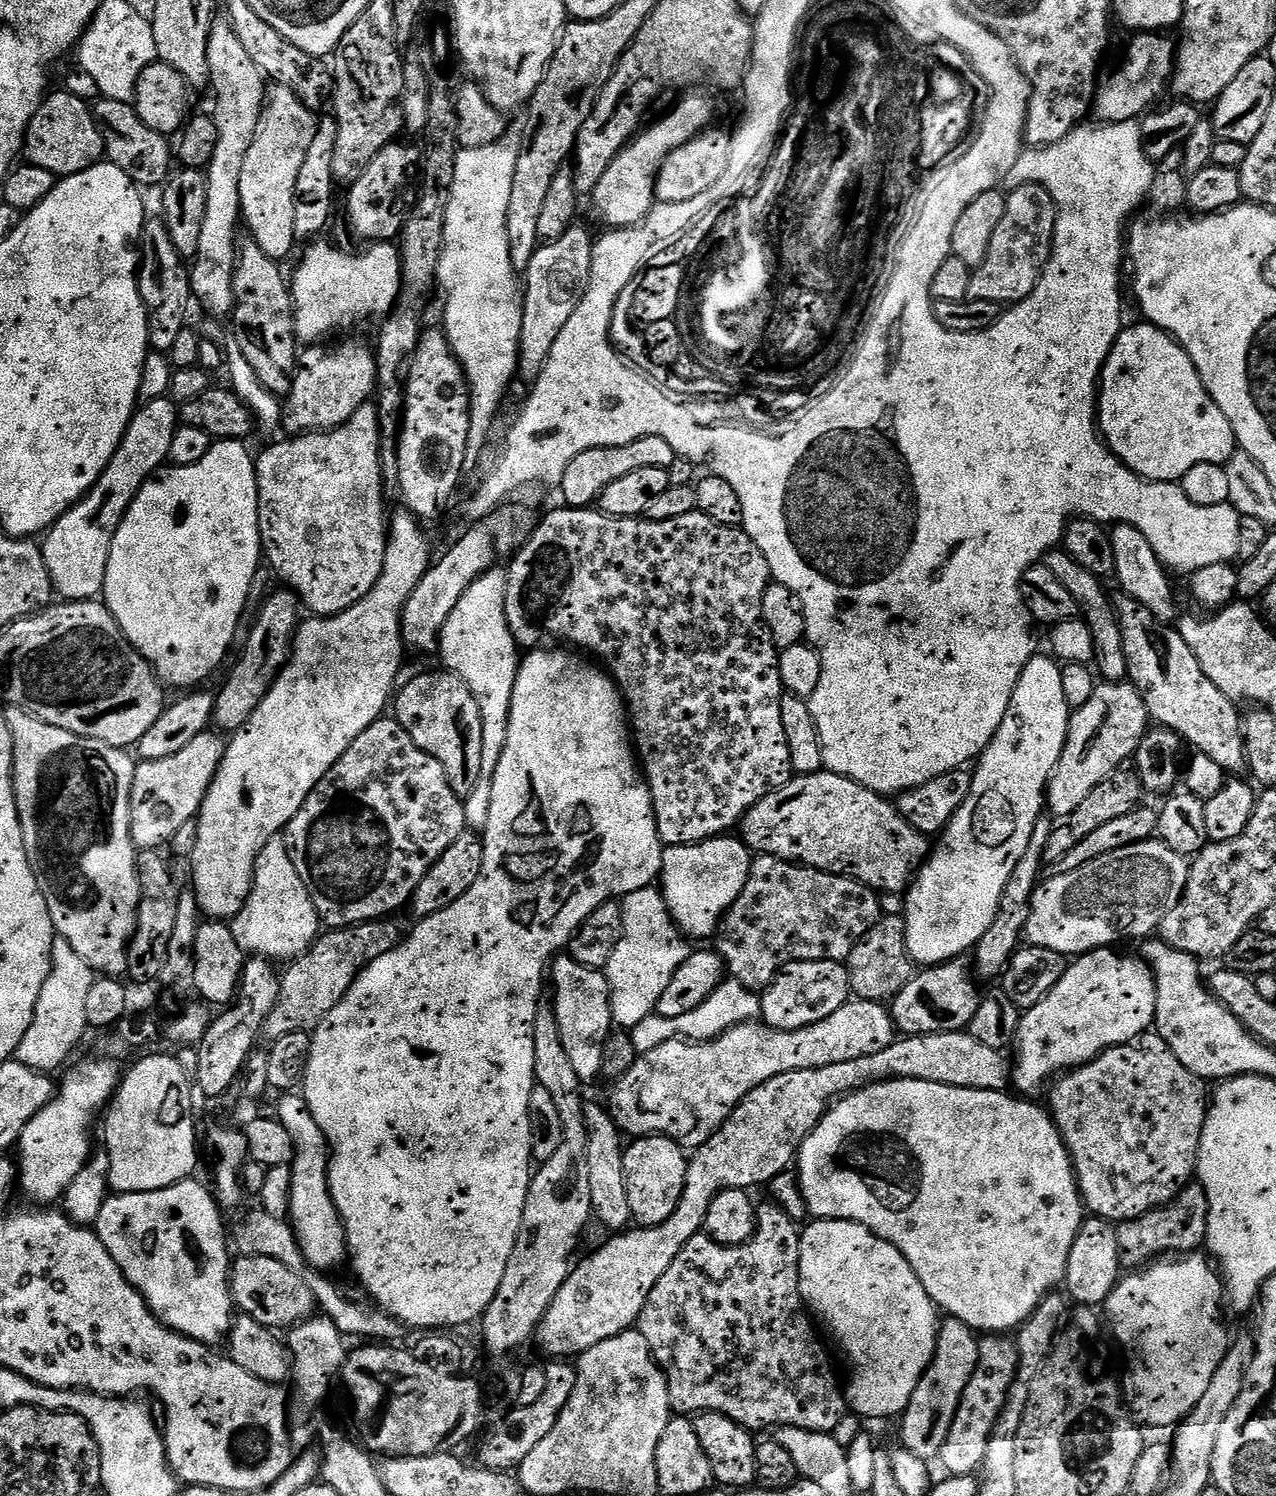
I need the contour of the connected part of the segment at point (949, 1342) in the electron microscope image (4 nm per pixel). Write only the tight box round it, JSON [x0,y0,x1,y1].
[902,1318,980,1461]

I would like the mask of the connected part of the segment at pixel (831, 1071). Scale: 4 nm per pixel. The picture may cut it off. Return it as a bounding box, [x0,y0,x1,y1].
[534,1030,1010,1358]

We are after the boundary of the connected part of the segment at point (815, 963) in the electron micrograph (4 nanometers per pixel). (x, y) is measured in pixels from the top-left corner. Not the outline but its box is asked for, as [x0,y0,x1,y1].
[760,960,850,1030]

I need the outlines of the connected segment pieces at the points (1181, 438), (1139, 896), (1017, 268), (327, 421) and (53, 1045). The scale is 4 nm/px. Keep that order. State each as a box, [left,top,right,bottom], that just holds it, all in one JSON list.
[[1098,322,1238,482],[1024,838,1191,958],[968,184,1058,304],[282,344,376,434],[14,936,98,1074]]

